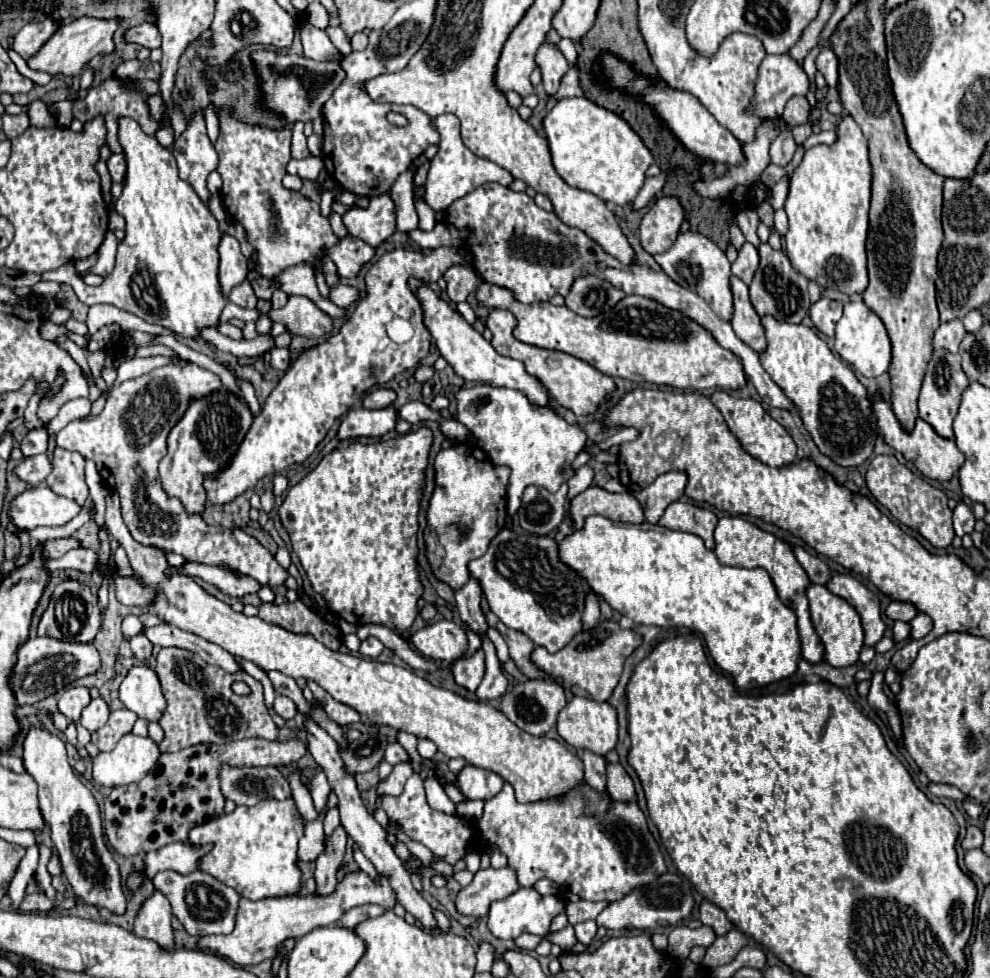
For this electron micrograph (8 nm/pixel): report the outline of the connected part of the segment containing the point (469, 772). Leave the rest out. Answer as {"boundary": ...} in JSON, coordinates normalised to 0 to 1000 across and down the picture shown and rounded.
{"boundary":[[[470,781],[460,802],[472,818],[494,818],[508,806],[508,796],[496,787]]]}

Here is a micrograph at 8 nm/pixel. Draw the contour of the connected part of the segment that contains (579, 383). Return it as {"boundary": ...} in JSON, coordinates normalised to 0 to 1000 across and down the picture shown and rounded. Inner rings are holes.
{"boundary":[[[496,317],[492,323],[490,333],[498,339],[498,356],[506,362],[506,364],[514,364],[514,366],[522,366],[530,372],[532,380],[536,384],[540,384],[555,401],[555,405],[569,417],[575,417],[581,421],[581,425],[589,425],[595,421],[601,421],[601,417],[605,415],[605,411],[609,411],[613,407],[613,403],[621,397],[619,387],[607,382],[603,376],[599,376],[597,372],[575,364],[571,360],[563,360],[563,358],[548,358],[536,352],[528,352],[518,344],[518,335],[520,335],[520,325],[514,317]],[[508,323],[508,327],[504,325]]]}

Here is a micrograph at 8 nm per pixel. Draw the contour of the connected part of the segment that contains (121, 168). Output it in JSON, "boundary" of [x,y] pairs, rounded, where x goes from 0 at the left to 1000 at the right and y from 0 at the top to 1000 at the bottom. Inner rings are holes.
{"boundary":[[[112,157],[112,162],[108,164],[110,170],[110,178],[114,182],[114,186],[122,188],[124,180],[126,180],[126,160],[124,157]]]}

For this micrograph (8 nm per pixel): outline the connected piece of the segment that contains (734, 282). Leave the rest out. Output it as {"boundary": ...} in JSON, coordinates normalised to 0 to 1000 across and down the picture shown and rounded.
{"boundary":[[[738,282],[738,299],[740,299],[740,309],[742,309],[738,333],[740,333],[742,342],[755,354],[759,354],[763,360],[771,360],[775,354],[773,352],[773,339],[767,331],[767,323],[763,321],[763,315],[757,309],[755,290],[748,284]]]}

